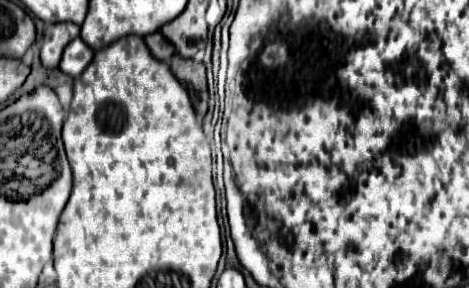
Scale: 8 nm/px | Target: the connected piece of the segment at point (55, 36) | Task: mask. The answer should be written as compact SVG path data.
M74 22L50 24L44 32L44 44L40 48L40 60L46 68L58 68L62 52L70 40L80 34L80 28Z

